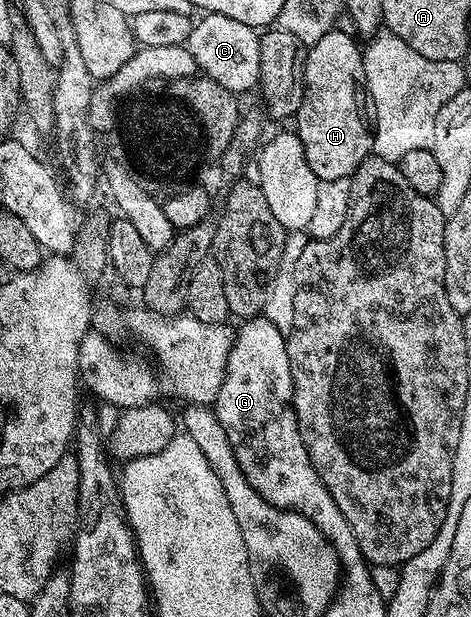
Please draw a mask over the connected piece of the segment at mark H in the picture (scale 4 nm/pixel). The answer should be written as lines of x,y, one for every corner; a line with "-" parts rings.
340,27
333,28
331,32
322,35
322,39
307,46
304,59
304,98
302,107
296,112
296,134
301,139
306,161
319,182
351,177
367,157
373,156
374,121
370,116
364,55
361,46
356,46
357,38
351,32
348,33
343,33

